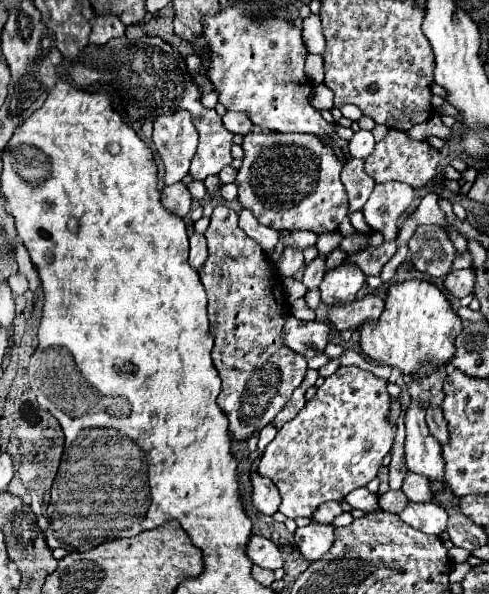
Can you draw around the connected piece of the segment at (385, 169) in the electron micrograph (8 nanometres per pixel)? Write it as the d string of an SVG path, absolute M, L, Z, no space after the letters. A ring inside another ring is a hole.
M389 130L387 138L377 142L375 150L365 160L365 172L377 184L397 180L397 182L405 182L405 184L409 184L413 188L429 184L429 180L437 176L439 166L441 166L441 154L437 150L433 150L431 144L427 144L425 140L423 142L409 140L401 130Z

